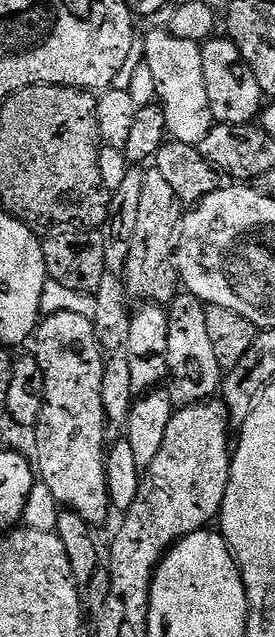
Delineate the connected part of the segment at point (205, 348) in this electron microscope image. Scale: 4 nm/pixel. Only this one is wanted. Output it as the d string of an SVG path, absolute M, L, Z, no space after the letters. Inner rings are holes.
M178 292L178 294L174 296L172 302L168 303L167 306L167 313L169 316L169 319L167 320L167 389L169 395L171 396L171 400L173 401L174 407L177 408L183 406L194 406L197 402L210 401L210 399L212 399L221 388L223 371L221 365L219 364L219 360L215 357L215 351L211 345L211 339L207 333L207 312L205 311L205 308L205 303L199 301L194 294L190 294L188 292Z

